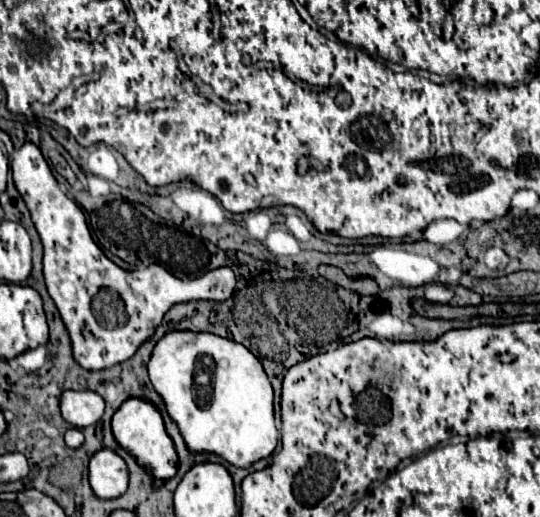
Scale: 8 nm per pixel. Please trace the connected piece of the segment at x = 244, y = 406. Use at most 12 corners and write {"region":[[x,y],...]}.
{"region":[[172,330],[148,362],[190,450],[240,468],[278,444],[246,346]]}

